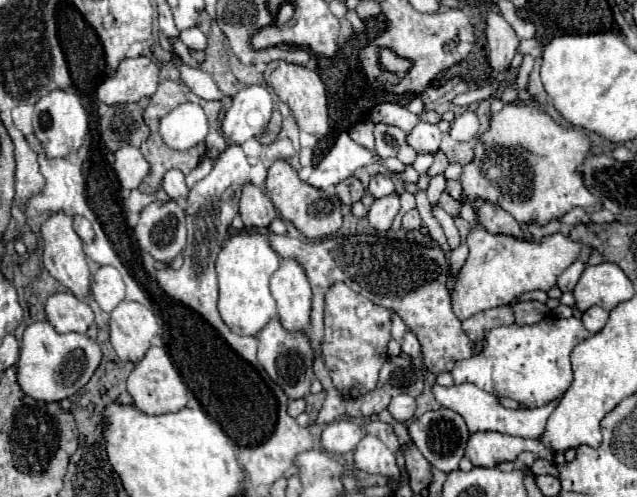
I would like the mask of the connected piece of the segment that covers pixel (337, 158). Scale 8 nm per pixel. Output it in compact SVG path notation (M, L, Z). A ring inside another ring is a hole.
M341 133L333 149L313 169L307 183L317 189L327 189L351 177L353 171L373 163L379 163L391 172L402 171L406 167L396 157L381 158L373 149L361 147L347 133Z

